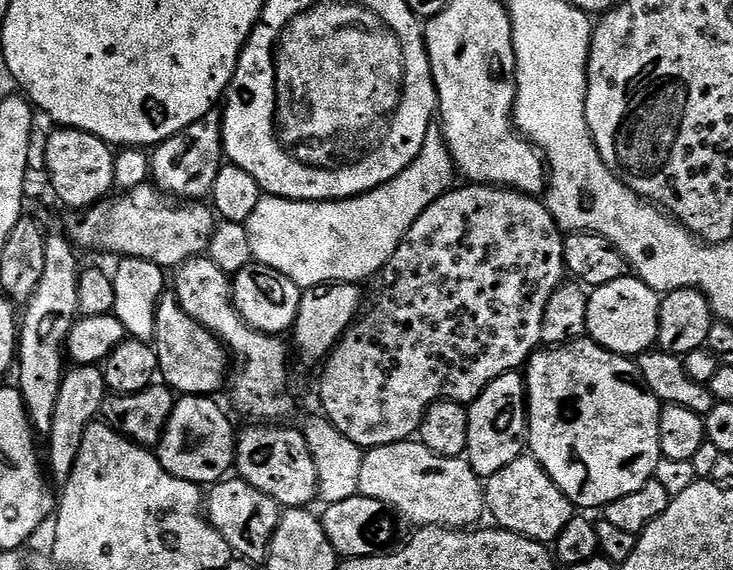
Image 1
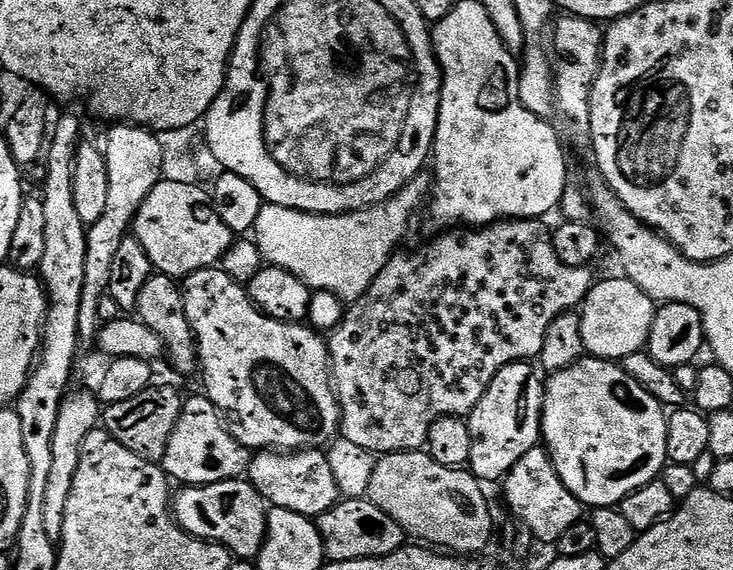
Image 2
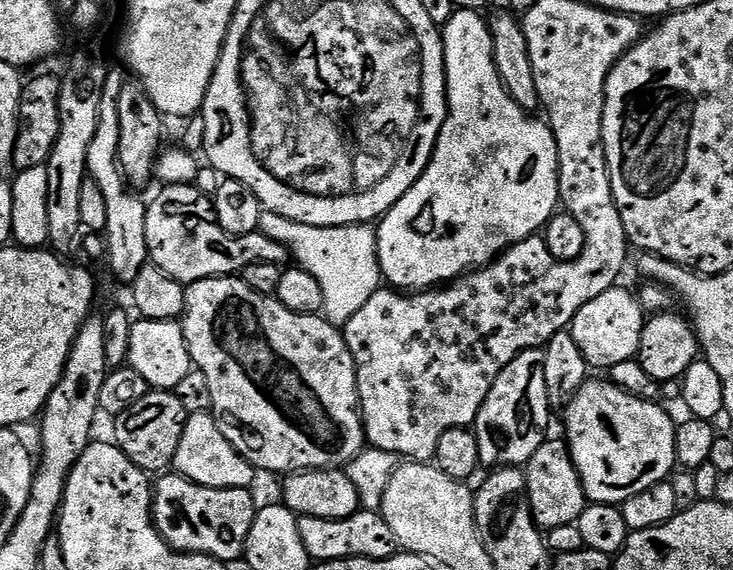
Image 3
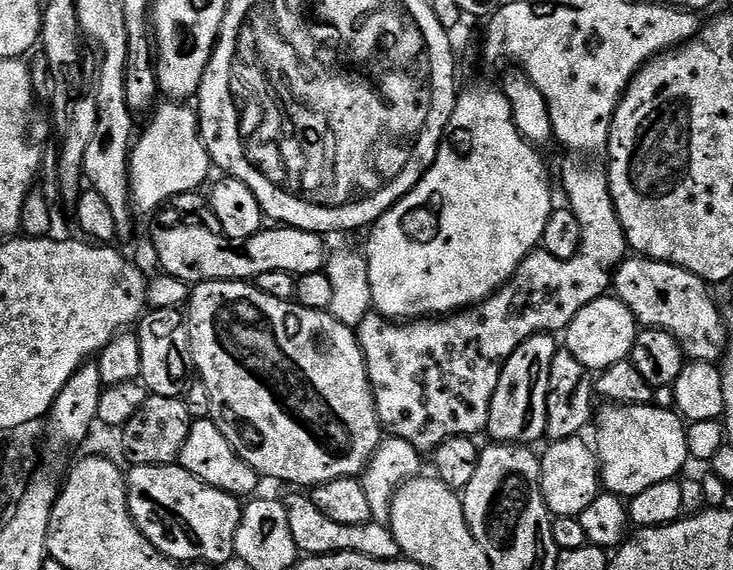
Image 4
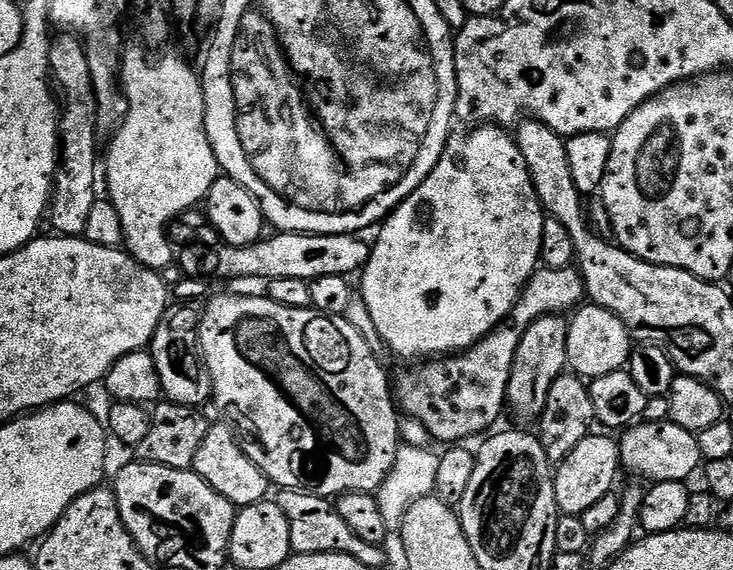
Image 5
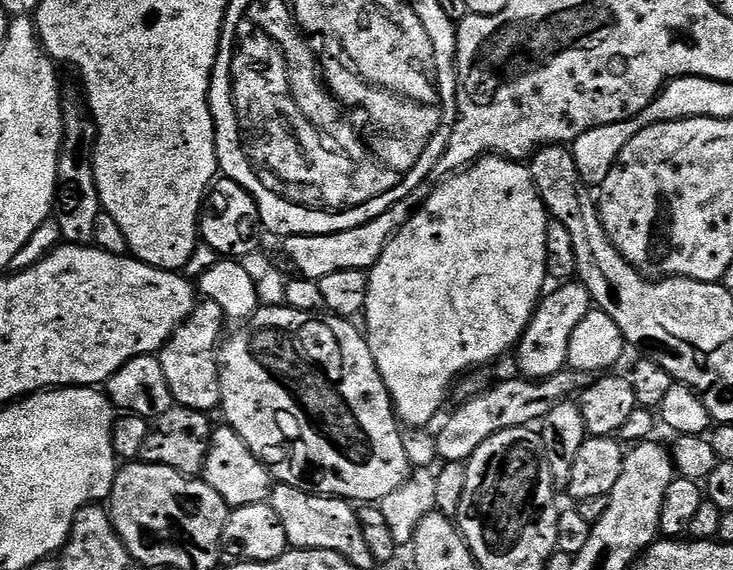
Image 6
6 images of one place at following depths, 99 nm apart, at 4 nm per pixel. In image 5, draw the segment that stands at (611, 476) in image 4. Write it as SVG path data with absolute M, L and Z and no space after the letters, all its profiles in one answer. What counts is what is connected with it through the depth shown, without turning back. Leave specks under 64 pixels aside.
M673 420L637 422L621 436L624 436L618 440L621 465L627 471L629 468L630 471L645 476L648 482L688 482L695 472L697 475L701 467L702 457L696 433L682 430L682 426L678 426Z

